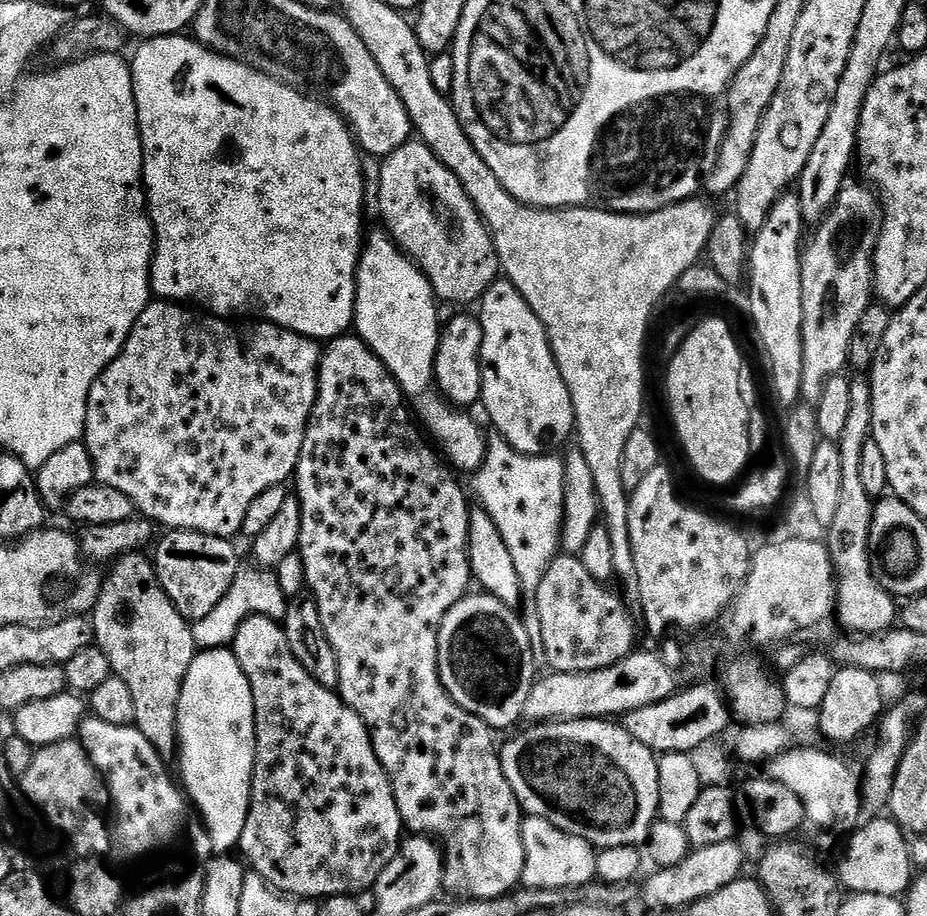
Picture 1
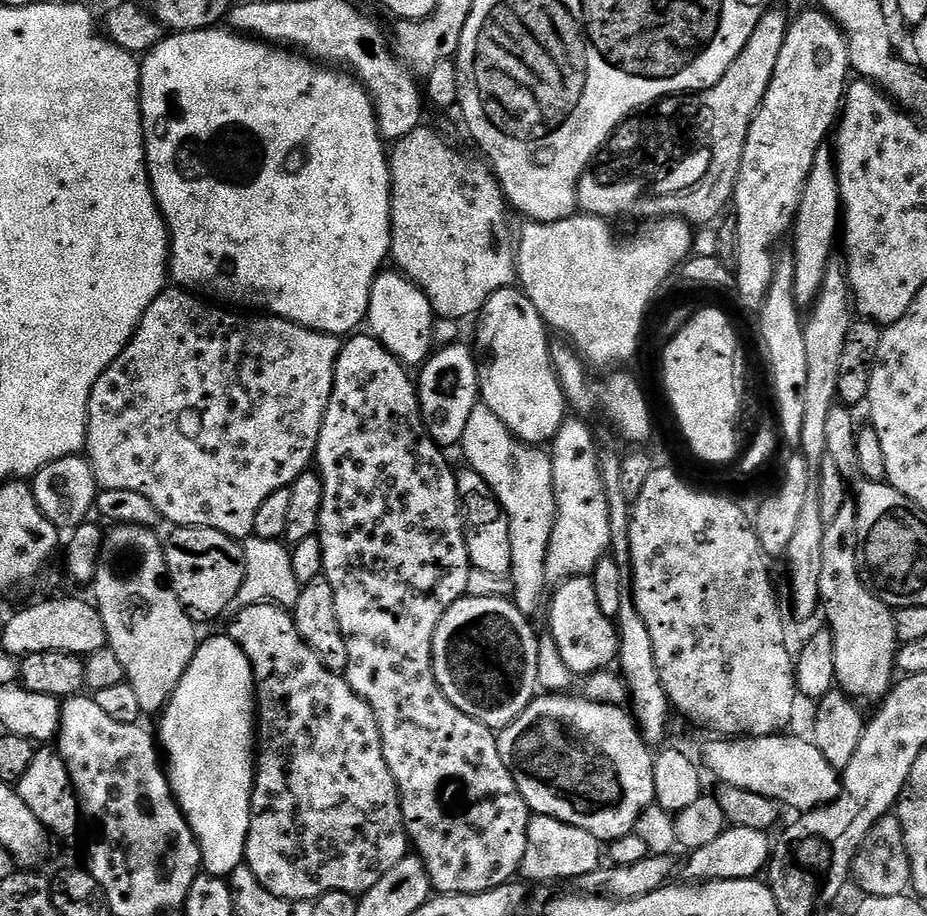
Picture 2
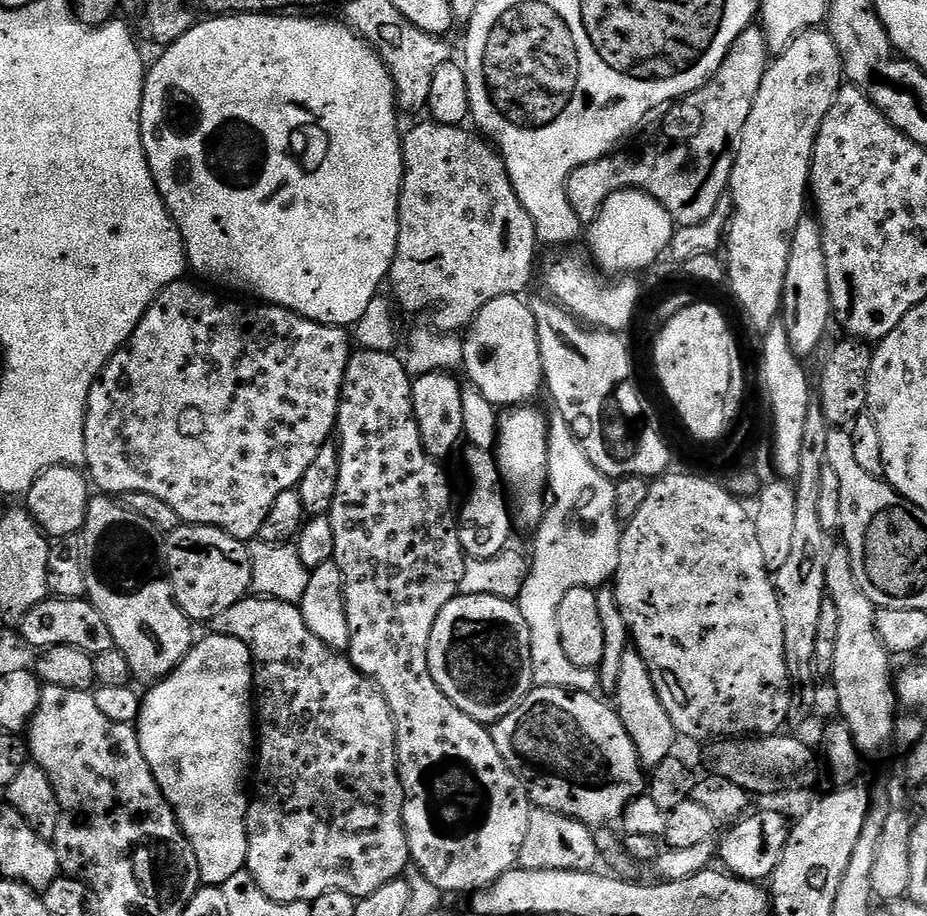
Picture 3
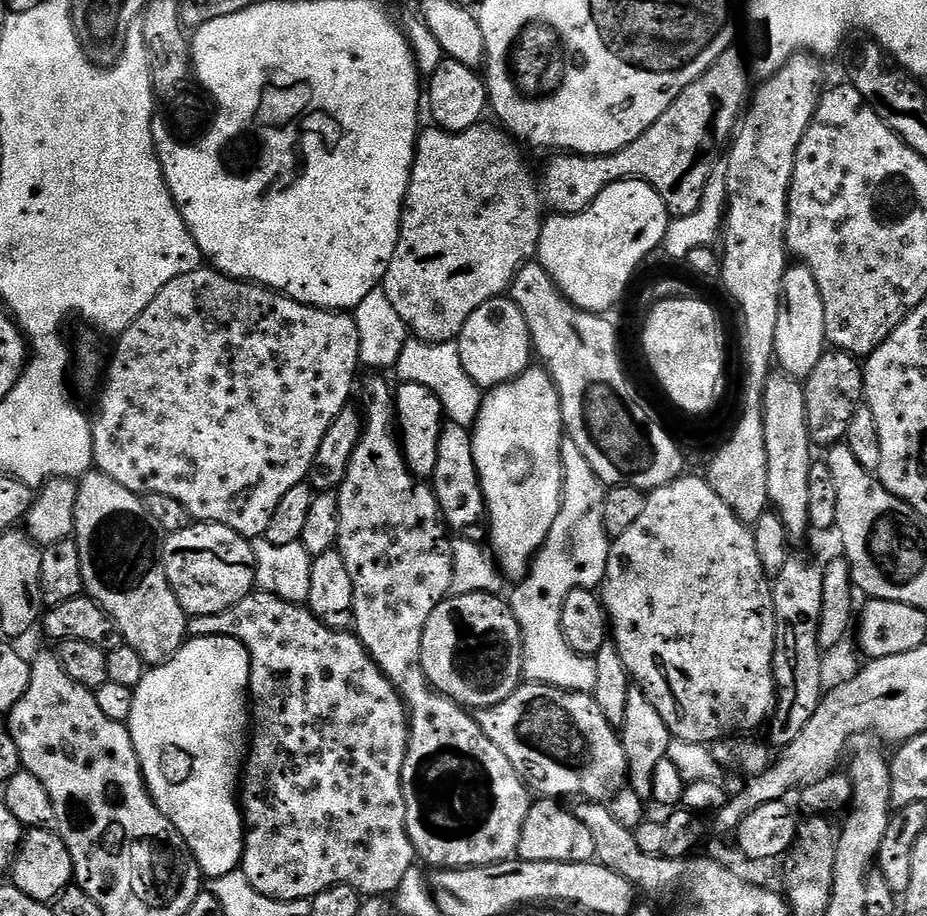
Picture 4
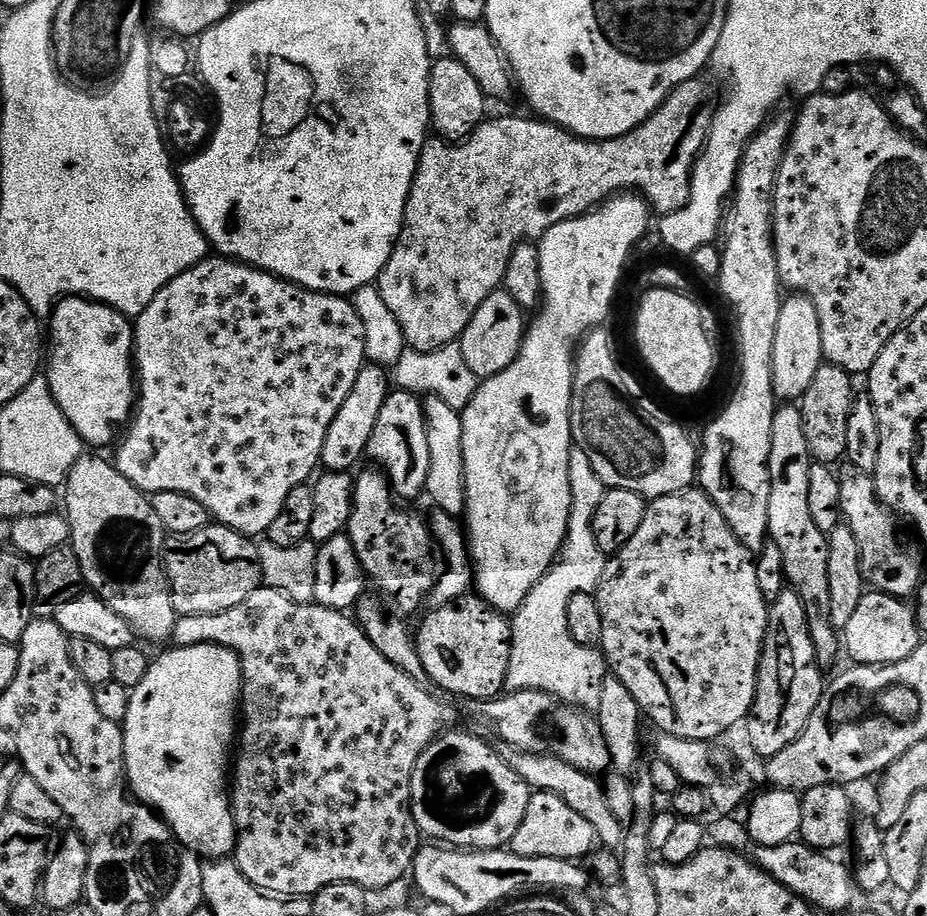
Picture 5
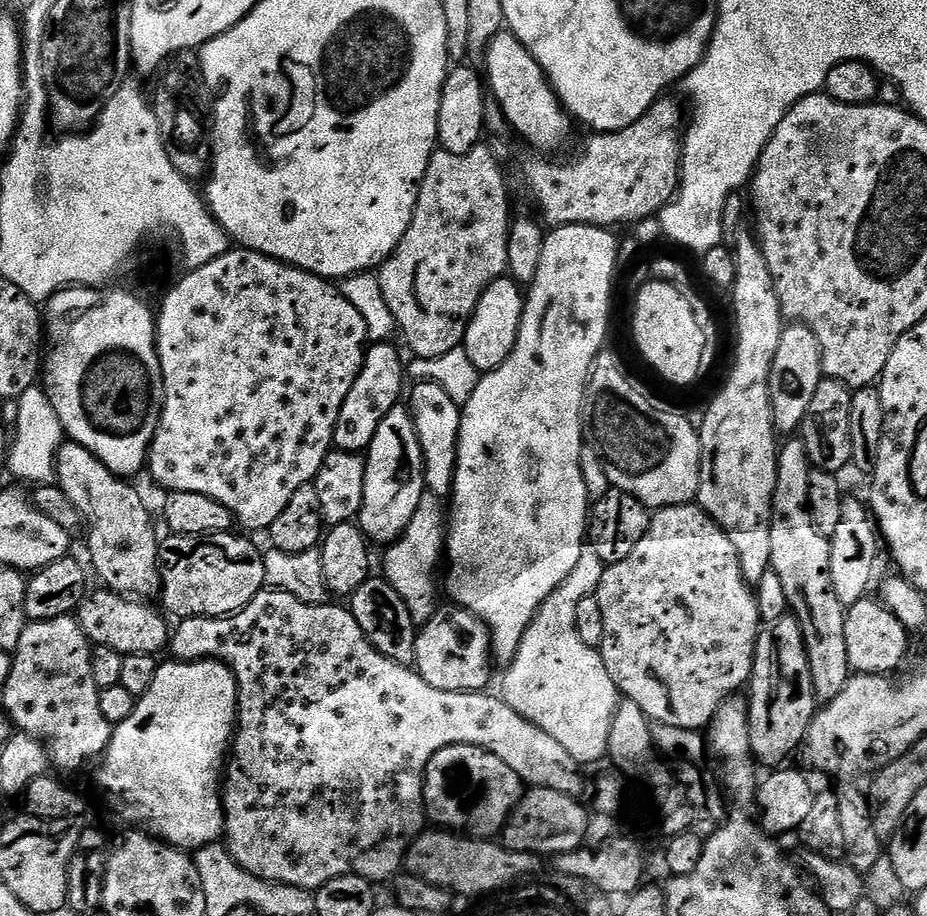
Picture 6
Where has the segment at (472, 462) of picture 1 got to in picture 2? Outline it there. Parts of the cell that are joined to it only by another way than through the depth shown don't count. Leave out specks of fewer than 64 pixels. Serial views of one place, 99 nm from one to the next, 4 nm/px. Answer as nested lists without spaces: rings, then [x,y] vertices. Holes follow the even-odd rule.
[[[381,271],[372,283],[366,328],[379,344],[405,366],[423,365],[434,348],[432,325],[434,313],[424,291],[399,271]]]

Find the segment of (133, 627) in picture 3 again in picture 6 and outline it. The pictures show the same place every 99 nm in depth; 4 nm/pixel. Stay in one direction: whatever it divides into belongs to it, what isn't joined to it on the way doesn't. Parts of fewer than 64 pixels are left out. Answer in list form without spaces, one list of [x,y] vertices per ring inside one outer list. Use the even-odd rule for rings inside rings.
[[[75,442],[61,444],[56,455],[54,480],[65,492],[66,498],[77,508],[81,521],[88,523],[88,556],[92,559],[91,571],[101,580],[109,592],[119,592],[129,598],[152,598],[161,591],[160,540],[156,536],[156,524],[144,505],[144,500],[131,488],[127,479],[116,476],[86,446]]]

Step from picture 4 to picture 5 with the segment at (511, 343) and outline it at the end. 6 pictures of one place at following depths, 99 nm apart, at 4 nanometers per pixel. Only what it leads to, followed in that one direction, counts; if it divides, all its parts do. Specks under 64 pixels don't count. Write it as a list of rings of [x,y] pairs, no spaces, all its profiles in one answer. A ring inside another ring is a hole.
[[[503,290],[490,294],[490,298],[486,298],[486,302],[478,306],[474,318],[470,318],[470,326],[466,326],[458,341],[462,358],[466,358],[466,366],[470,366],[470,370],[474,370],[478,378],[498,374],[518,358],[526,331],[524,316],[525,309],[514,302],[510,293]]]

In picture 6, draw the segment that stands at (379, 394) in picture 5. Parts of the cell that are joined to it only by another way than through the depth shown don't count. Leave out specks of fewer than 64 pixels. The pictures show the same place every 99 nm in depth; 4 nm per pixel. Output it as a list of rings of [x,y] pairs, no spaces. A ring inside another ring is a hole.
[[[376,342],[365,351],[364,365],[350,394],[346,394],[346,402],[342,402],[332,435],[332,443],[339,451],[367,453],[370,442],[374,442],[374,430],[378,430],[382,418],[401,403],[406,392],[406,360],[400,357],[394,345],[392,342]]]

